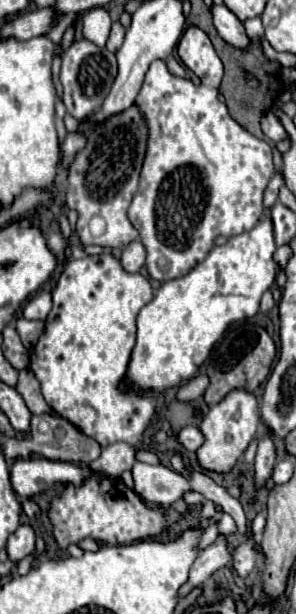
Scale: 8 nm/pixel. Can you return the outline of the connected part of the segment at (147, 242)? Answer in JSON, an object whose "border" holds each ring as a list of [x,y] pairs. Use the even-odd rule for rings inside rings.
{"border":[[[188,26],[178,42],[178,56],[200,78],[200,84],[196,86],[190,80],[174,76],[164,60],[156,60],[136,98],[136,106],[148,126],[148,144],[140,184],[128,208],[128,218],[140,232],[140,242],[146,248],[146,270],[150,278],[158,282],[182,278],[194,270],[194,266],[206,258],[208,250],[212,250],[218,236],[236,236],[252,230],[264,214],[262,194],[274,176],[270,144],[244,130],[218,98],[224,66],[208,34],[198,26]]]}

